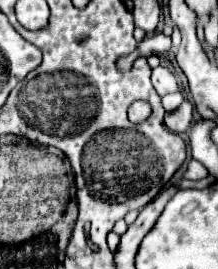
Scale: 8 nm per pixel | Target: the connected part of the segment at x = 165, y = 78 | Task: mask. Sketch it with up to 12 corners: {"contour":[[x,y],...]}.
{"contour":[[153,69],[153,85],[161,97],[179,90],[174,74]]}

